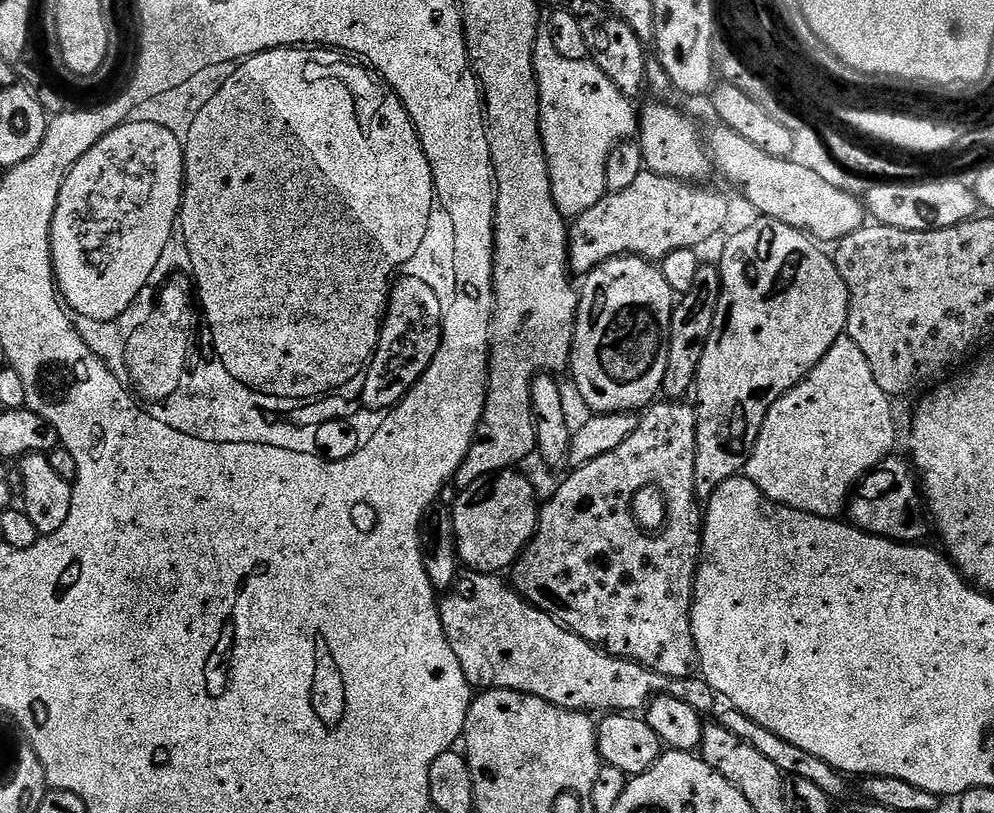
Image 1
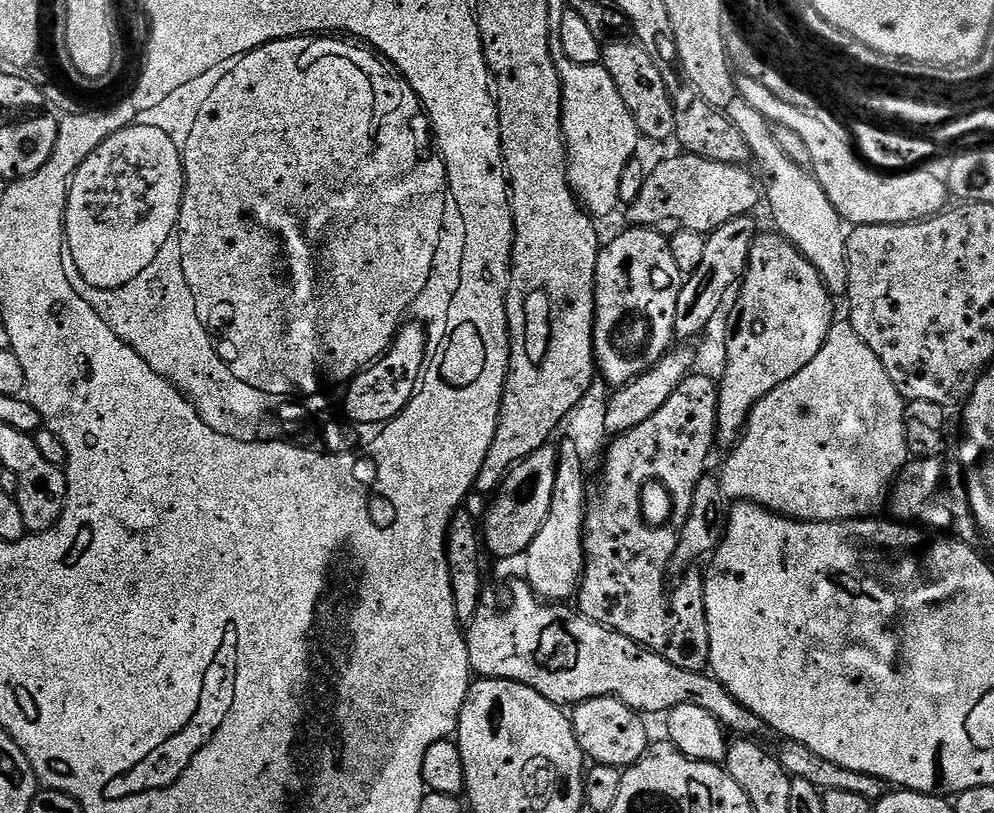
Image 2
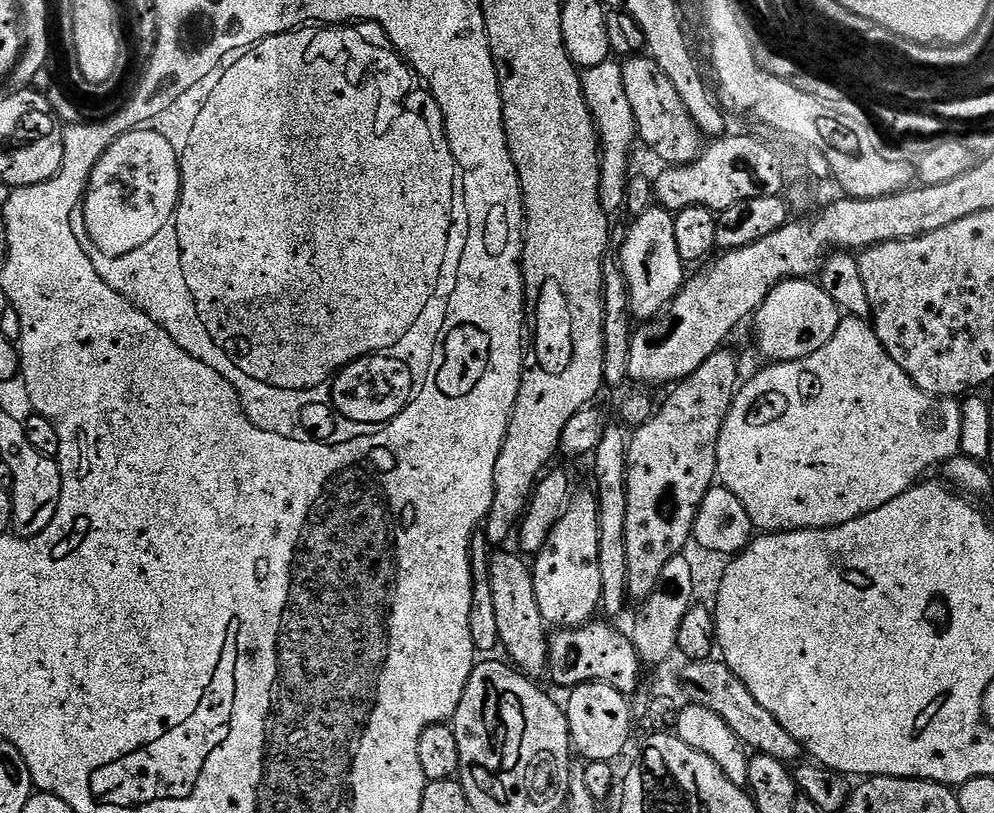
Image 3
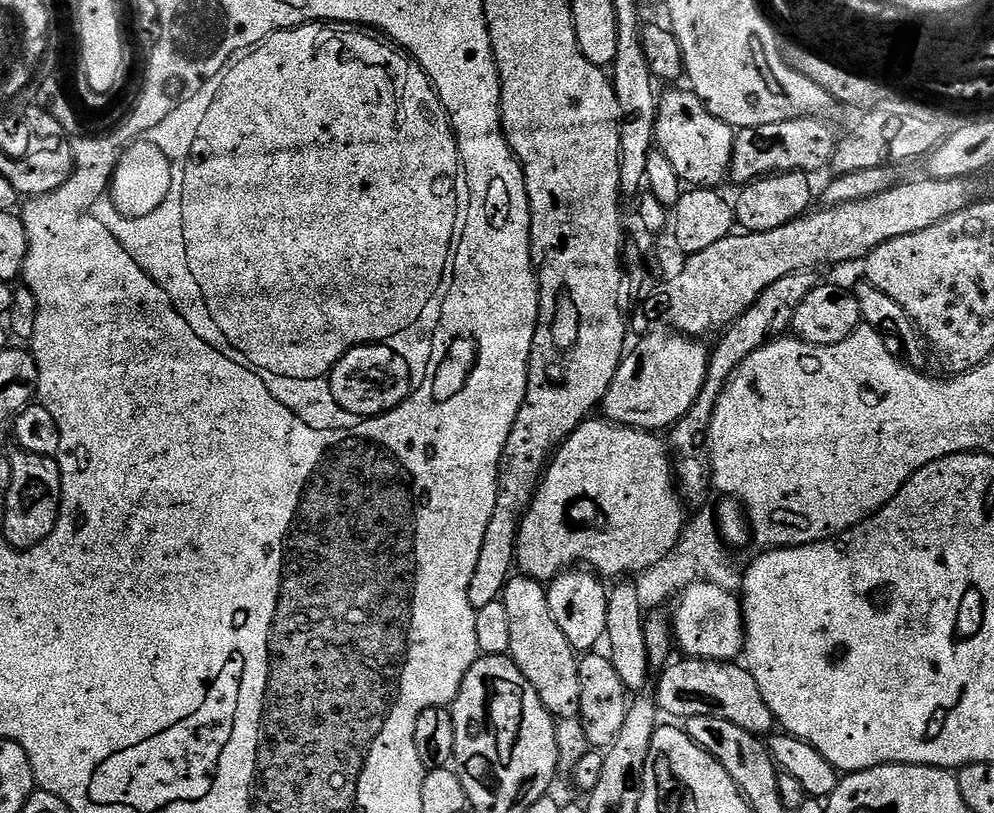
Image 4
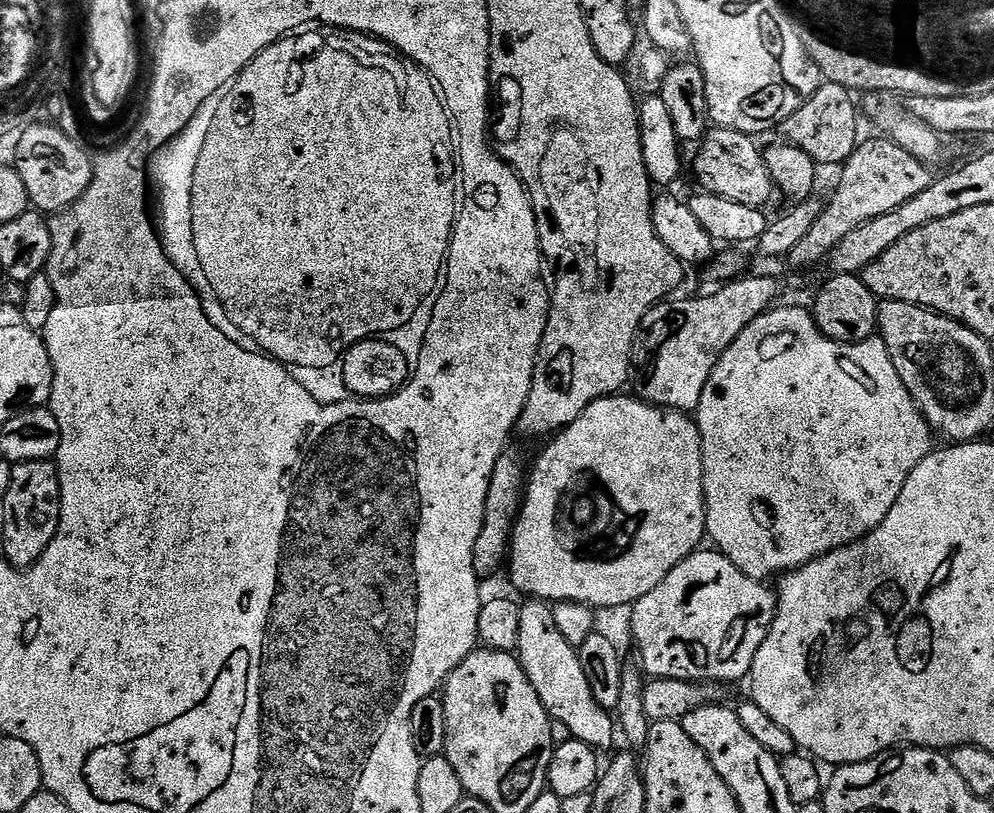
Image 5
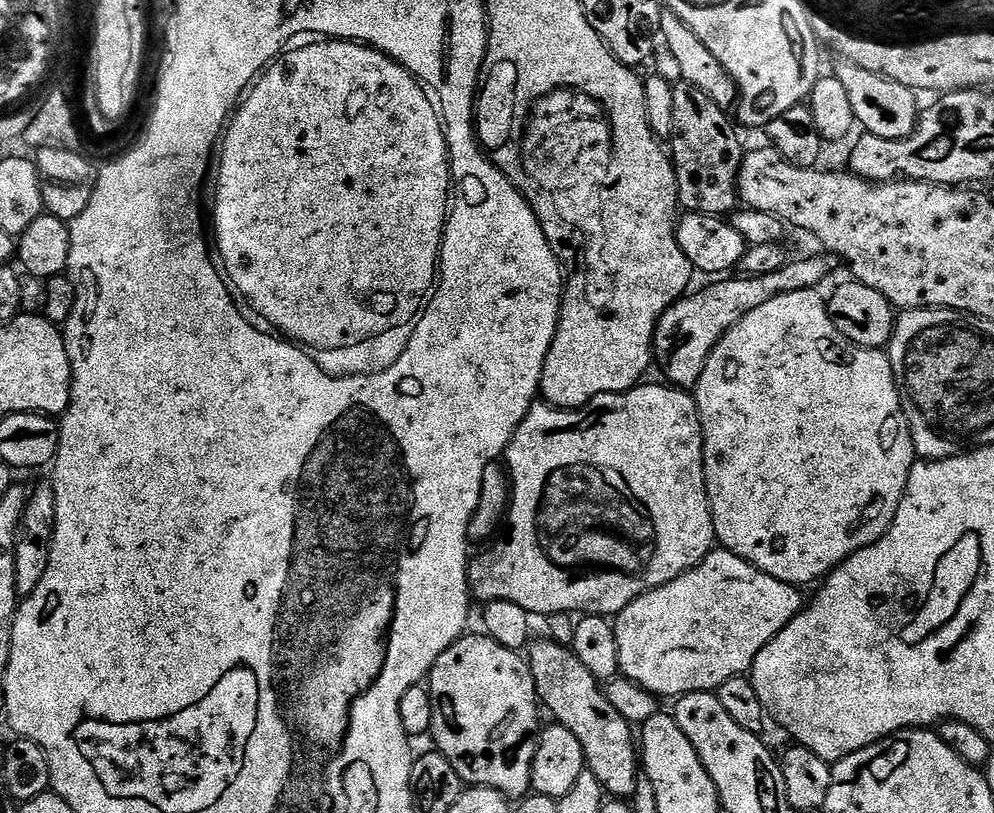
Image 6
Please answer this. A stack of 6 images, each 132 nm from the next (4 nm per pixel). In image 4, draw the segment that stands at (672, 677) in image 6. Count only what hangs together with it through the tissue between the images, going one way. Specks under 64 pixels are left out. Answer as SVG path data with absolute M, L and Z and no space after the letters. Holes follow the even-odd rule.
M705 580L689 583L679 596L676 612L671 613L672 631L679 651L681 648L685 657L694 660L735 661L744 650L744 609L741 597L735 591Z

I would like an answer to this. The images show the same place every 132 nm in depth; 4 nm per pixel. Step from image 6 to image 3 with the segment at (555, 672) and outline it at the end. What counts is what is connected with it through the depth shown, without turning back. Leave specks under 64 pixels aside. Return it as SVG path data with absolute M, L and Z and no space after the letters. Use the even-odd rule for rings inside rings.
M496 550L489 555L487 566L490 594L494 594L494 610L498 614L500 648L509 656L505 657L525 676L543 677L548 662L550 632L542 618L542 610L538 610L538 598L534 598L534 578L529 561L515 551L500 551L504 550Z

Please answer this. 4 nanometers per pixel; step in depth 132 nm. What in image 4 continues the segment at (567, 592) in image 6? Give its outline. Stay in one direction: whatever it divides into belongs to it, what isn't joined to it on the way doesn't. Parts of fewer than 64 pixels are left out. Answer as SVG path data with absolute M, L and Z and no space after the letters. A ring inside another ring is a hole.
M589 418L576 427L570 433L568 439L559 448L555 449L554 455L543 473L540 487L537 488L536 495L532 497L532 502L528 505L528 510L520 522L520 533L516 536L515 567L523 575L529 576L531 580L541 582L551 582L560 573L575 569L577 566L587 566L591 571L604 578L609 578L608 576L616 576L612 578L628 578L633 574L645 571L650 566L654 566L656 562L661 562L668 552L675 550L684 535L686 527L686 515L684 516L683 508L685 505L682 503L682 497L674 479L674 460L670 455L669 445L665 441L663 444L656 436L659 435L655 431L628 428L625 424L614 424L612 421L603 418Z

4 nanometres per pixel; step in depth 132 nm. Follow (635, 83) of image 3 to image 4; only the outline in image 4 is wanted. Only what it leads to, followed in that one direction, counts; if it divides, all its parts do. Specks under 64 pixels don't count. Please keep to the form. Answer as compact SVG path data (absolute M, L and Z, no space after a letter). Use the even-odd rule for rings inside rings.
M680 86L669 87L672 89L659 97L655 147L662 154L666 154L670 166L674 166L674 174L678 174L678 178L685 185L693 188L716 188L729 175L736 132L726 122L716 120L714 114L710 114L710 110L706 110L704 103L696 97L695 92L691 90L683 92L682 89L676 87Z

